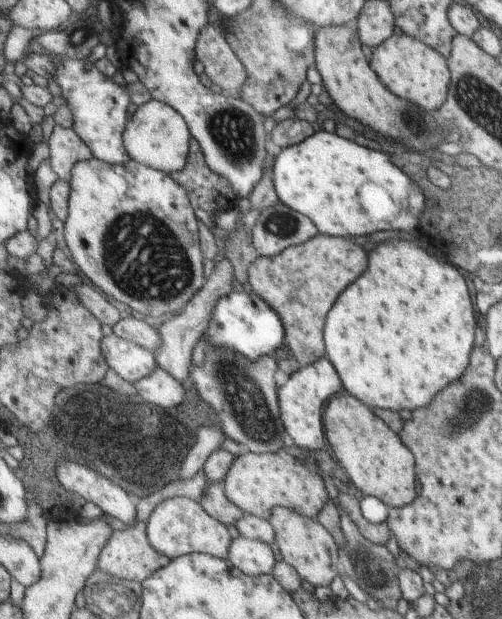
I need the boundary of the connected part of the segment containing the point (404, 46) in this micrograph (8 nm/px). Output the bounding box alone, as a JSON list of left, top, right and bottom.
[369,32,451,112]

